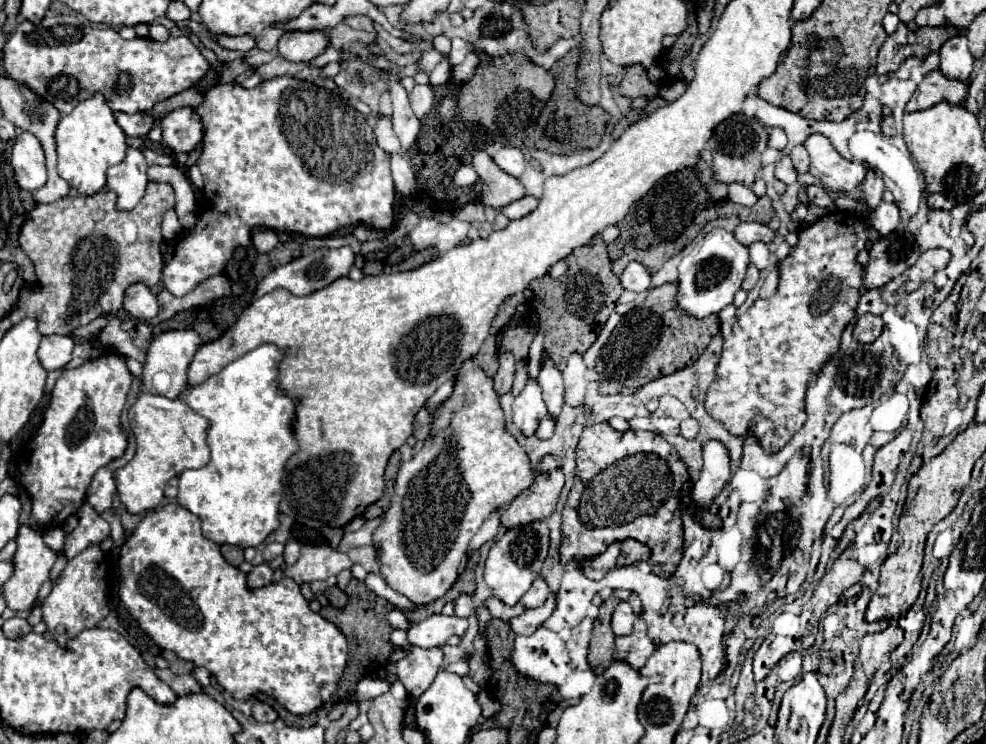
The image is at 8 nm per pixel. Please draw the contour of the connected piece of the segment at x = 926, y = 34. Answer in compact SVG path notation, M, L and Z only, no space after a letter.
M919 28L917 44L911 46L911 54L923 60L931 52L939 52L941 46L953 36L957 36L957 28Z

